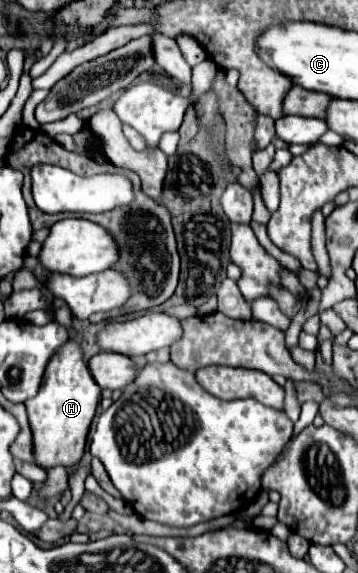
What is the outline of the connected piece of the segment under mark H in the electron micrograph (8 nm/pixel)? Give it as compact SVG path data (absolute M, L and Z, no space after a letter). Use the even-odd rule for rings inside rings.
M73 342L63 344L47 364L39 394L25 402L33 432L35 464L39 464L43 470L51 470L55 466L71 468L81 462L87 446L87 434L97 414L99 398L101 388L89 376L81 348Z

